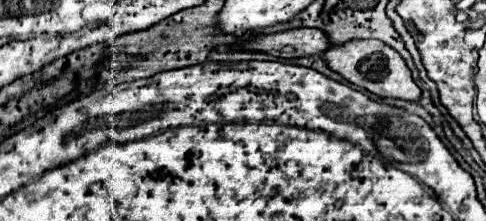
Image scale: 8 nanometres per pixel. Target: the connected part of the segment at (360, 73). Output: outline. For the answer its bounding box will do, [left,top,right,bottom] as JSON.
[325,39,421,103]

